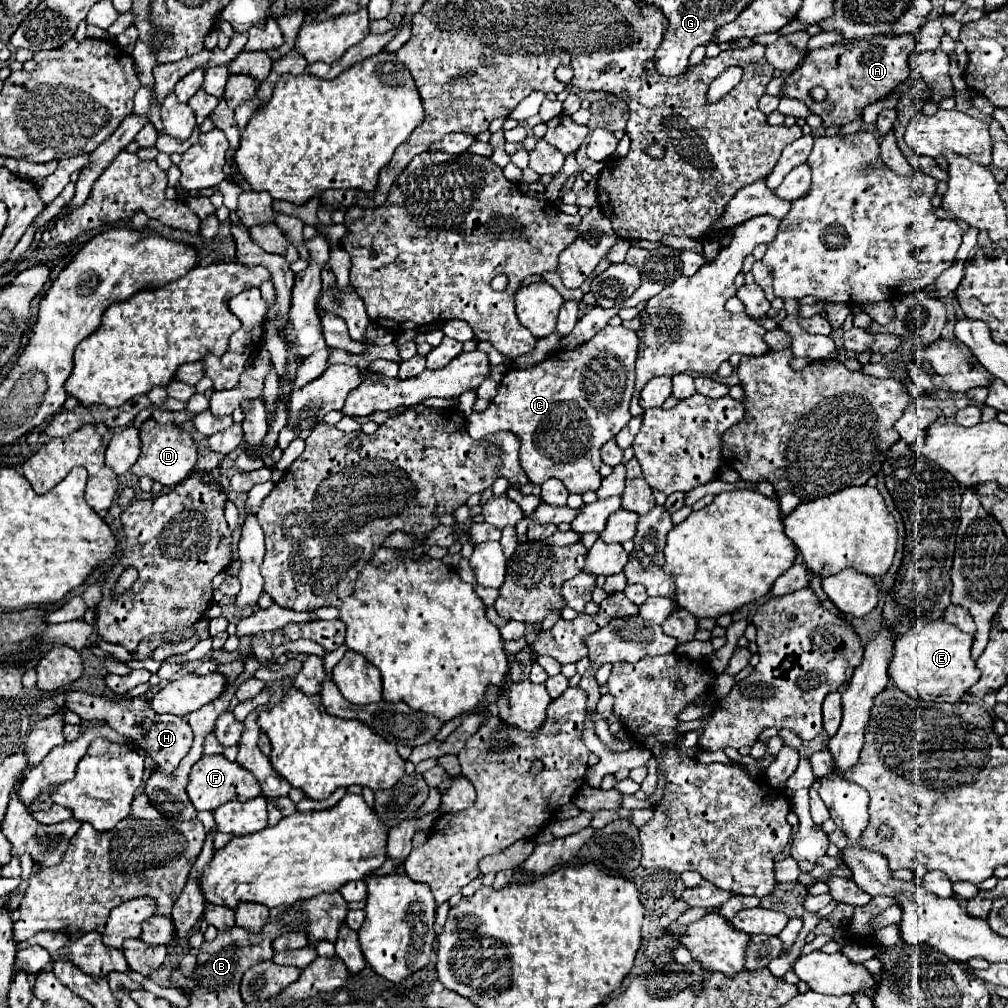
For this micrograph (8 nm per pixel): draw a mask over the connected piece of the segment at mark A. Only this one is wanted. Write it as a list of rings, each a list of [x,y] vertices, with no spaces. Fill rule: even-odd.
[[[912,33],[898,37],[870,37],[858,41],[842,41],[828,47],[808,51],[806,59],[786,77],[786,97],[804,101],[812,113],[824,119],[824,127],[846,125],[858,117],[862,107],[886,97],[904,79],[904,61],[914,51],[916,39]],[[812,87],[824,87],[826,99],[814,101],[810,97]]]

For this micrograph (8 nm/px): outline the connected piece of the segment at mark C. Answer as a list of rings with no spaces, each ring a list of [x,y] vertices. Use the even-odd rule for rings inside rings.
[[[610,327],[600,329],[590,341],[582,343],[574,351],[558,351],[546,361],[530,367],[516,369],[510,367],[500,381],[498,395],[490,401],[488,409],[482,413],[472,413],[468,417],[468,433],[474,439],[484,439],[494,431],[512,431],[520,437],[520,465],[528,479],[542,485],[548,477],[560,479],[570,493],[586,493],[600,487],[600,447],[614,439],[620,429],[630,421],[630,399],[634,393],[634,361],[638,353],[638,337],[632,329]]]

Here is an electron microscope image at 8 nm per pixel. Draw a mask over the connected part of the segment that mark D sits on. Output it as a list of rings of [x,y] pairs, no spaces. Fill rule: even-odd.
[[[146,419],[140,427],[140,439],[142,439],[142,453],[140,453],[138,461],[132,465],[132,473],[136,477],[148,475],[162,485],[174,487],[190,475],[190,471],[196,463],[196,445],[190,437],[190,433],[184,433],[176,425],[160,425],[154,419]]]

